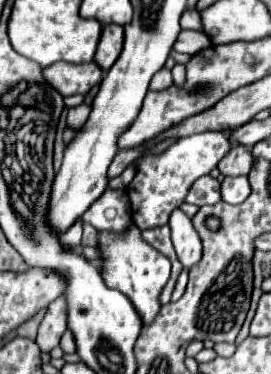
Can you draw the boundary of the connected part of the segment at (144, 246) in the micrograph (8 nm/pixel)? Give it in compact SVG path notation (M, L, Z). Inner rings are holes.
M134 225L124 235L114 235L114 233L102 231L98 235L98 245L100 245L102 255L104 255L104 265L102 265L104 283L110 289L118 289L120 293L124 293L132 301L134 309L138 311L142 325L148 327L156 319L156 315L160 313L160 307L162 307L160 293L162 293L162 289L170 277L168 257L158 253L146 241L142 241L140 229Z

